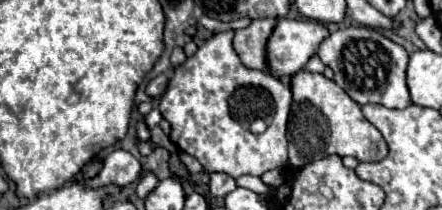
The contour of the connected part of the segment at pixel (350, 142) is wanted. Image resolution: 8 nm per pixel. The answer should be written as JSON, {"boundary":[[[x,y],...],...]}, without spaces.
{"boundary":[[[299,70],[291,82],[293,104],[289,114],[289,166],[285,172],[293,172],[299,166],[309,164],[309,160],[319,160],[321,156],[337,154],[337,156],[355,156],[361,162],[377,162],[387,156],[387,144],[365,120],[361,114],[361,106],[347,96],[343,88],[339,88],[333,80],[323,74],[313,74],[309,70]]]}

